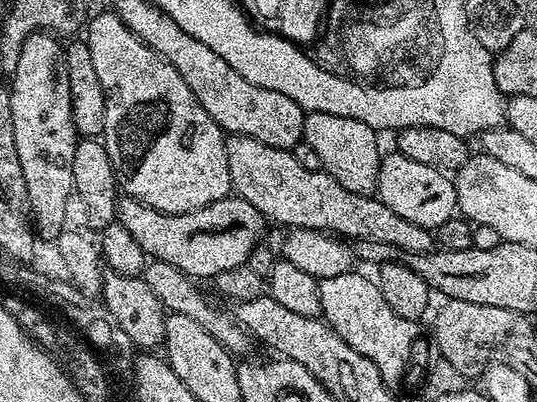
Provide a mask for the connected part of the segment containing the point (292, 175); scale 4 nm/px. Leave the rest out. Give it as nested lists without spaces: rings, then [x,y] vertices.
[[[229,135],[224,141],[230,178],[235,195],[241,196],[254,210],[263,214],[265,221],[285,224],[285,229],[309,228],[315,232],[335,234],[349,241],[365,240],[366,242],[390,242],[390,246],[398,246],[407,252],[430,252],[434,248],[434,236],[429,229],[414,226],[414,222],[406,222],[399,214],[394,214],[390,206],[386,206],[375,195],[363,196],[346,190],[346,186],[338,186],[328,172],[306,170],[302,162],[287,148],[266,146],[266,142],[258,142],[254,138]]]

